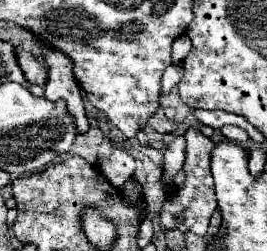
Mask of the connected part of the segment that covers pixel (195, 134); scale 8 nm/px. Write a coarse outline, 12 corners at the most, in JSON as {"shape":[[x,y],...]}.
{"shape":[[186,131],[186,181],[168,193],[162,227],[184,217],[206,235],[216,209],[210,173],[214,141]]}

